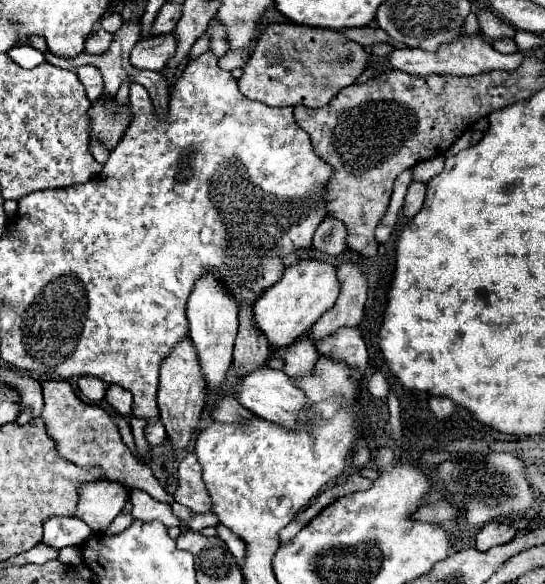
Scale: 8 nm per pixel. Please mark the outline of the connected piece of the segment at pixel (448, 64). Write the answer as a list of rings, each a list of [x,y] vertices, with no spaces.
[[[462,36],[458,42],[444,44],[438,48],[438,52],[424,52],[416,48],[404,48],[394,50],[388,58],[392,68],[398,68],[402,72],[414,74],[414,76],[428,76],[428,74],[454,74],[454,76],[474,76],[482,72],[492,70],[516,70],[520,66],[520,54],[500,54],[496,52],[482,36]]]

